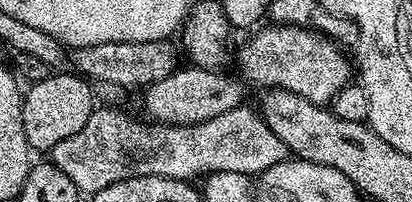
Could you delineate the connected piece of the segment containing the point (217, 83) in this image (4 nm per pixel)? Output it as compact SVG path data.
M192 64L186 70L177 68L165 80L153 83L143 90L145 110L154 122L164 122L167 126L190 126L211 120L215 116L223 116L223 112L234 110L242 105L241 90L217 70L203 70Z

